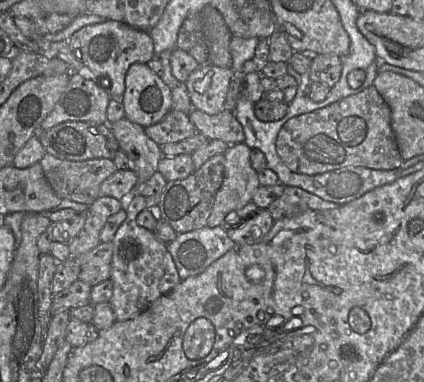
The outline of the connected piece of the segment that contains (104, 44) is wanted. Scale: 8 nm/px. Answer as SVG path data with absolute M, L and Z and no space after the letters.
M104 20L79 29L70 37L66 50L57 55L57 58L64 61L72 72L79 72L94 79L109 78L109 95L117 101L122 101L129 67L134 63L147 64L154 57L154 45L149 32L115 20Z

